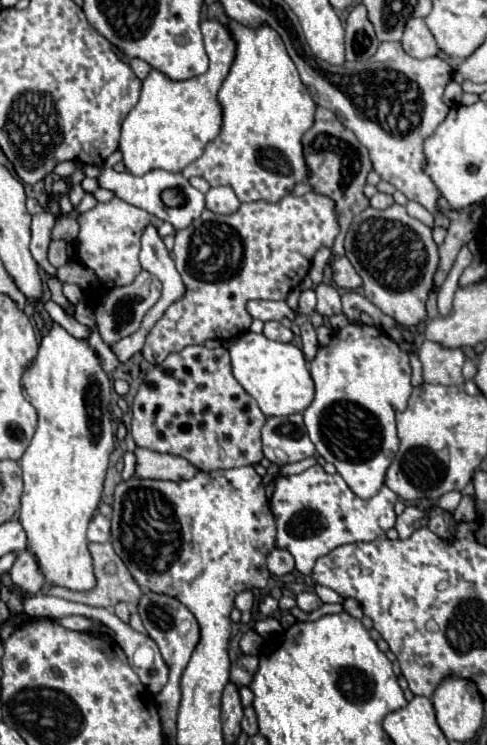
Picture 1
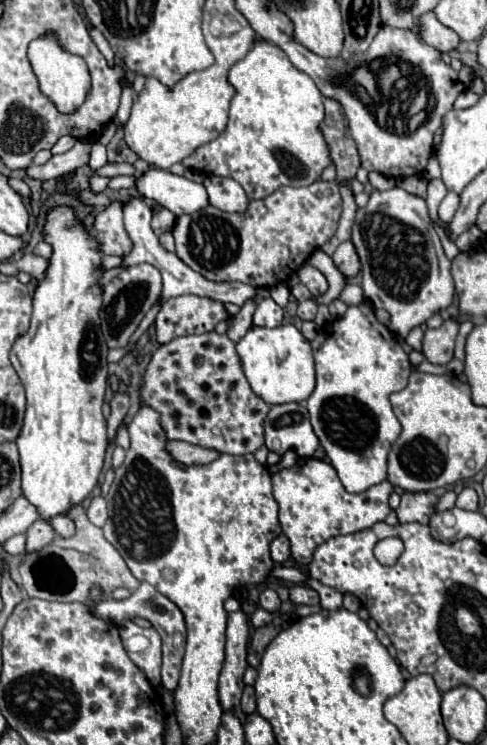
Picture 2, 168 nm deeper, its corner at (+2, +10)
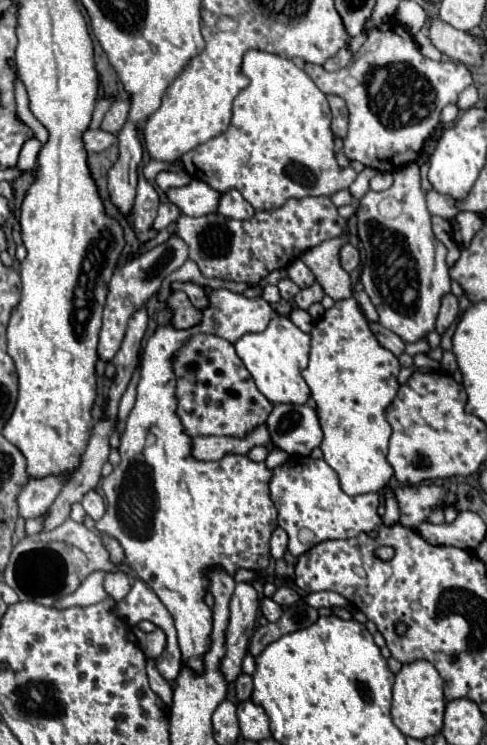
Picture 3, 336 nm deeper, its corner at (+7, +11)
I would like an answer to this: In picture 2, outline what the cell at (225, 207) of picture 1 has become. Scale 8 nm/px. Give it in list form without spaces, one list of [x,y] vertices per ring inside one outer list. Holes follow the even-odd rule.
[[[207,176],[205,188],[209,194],[209,204],[225,210],[225,212],[245,212],[249,198],[239,182],[231,178],[219,178],[219,176]]]

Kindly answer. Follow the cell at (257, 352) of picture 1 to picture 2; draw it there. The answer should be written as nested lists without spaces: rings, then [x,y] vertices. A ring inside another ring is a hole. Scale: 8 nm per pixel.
[[[283,324],[273,330],[259,326],[249,328],[247,334],[237,342],[237,354],[241,356],[241,364],[253,392],[267,404],[303,402],[315,390],[311,344],[293,324]]]

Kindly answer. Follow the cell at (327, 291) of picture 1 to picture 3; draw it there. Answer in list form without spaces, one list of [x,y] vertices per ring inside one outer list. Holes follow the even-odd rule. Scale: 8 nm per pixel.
[[[296,259],[296,261],[290,263],[290,267],[288,267],[288,277],[290,277],[300,289],[310,287],[310,285],[316,281],[314,275],[312,275],[312,271],[310,271],[300,259]]]

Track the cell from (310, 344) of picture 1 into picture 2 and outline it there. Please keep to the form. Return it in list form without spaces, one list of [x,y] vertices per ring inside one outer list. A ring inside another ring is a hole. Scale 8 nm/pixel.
[[[313,298],[299,302],[297,316],[299,316],[301,320],[313,320],[313,318],[315,318],[315,312],[317,312],[317,302],[315,302]]]

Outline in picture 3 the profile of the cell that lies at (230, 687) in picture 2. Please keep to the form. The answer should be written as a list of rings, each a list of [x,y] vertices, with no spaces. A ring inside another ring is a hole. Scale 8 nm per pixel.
[[[238,583],[230,601],[230,621],[226,627],[226,655],[220,661],[220,673],[226,683],[234,683],[242,673],[242,659],[248,653],[248,641],[256,625],[258,595],[250,583]]]

